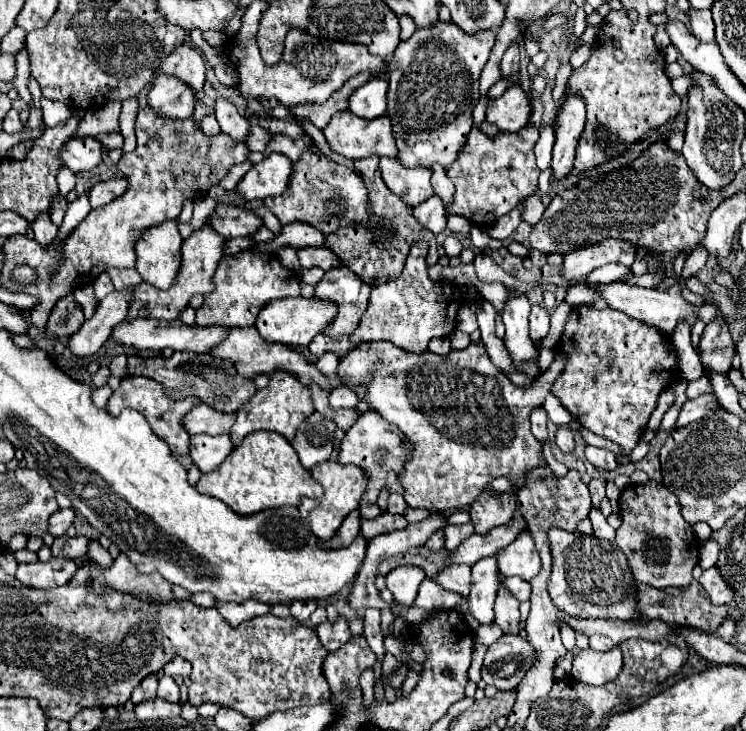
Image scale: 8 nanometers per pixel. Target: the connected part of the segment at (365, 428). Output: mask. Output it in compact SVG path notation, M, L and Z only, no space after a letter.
M367 411L353 423L351 429L345 431L337 461L343 463L343 465L345 463L357 465L369 477L369 485L367 485L367 491L363 493L361 503L375 503L381 489L385 487L385 489L389 489L389 509L391 509L391 513L405 513L405 509L409 509L409 505L403 499L403 487L399 485L397 477L403 469L403 461L407 461L407 455L409 455L409 445L399 437L397 427L393 423L385 421L381 415L377 415L373 411Z

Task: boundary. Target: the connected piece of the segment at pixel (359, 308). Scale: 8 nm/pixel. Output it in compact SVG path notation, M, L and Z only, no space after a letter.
M339 267L325 273L315 285L315 297L333 301L339 309L337 317L325 327L325 335L351 333L369 305L369 287L351 269Z

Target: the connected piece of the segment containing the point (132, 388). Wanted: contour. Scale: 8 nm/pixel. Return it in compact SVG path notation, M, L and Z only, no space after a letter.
M127 375L121 379L121 385L111 393L109 401L107 401L107 413L109 415L119 415L123 407L131 407L131 409L137 409L139 413L145 415L145 419L149 421L153 433L157 437L161 437L171 453L177 457L177 455L187 455L187 447L189 447L189 433L185 433L185 427L181 425L181 421L185 419L185 413L189 413L189 409L197 407L199 403L203 401L197 401L197 397L185 397L185 399L173 399L167 395L165 387L161 387L161 383L153 381L153 379L145 379L145 377L133 377L133 375Z

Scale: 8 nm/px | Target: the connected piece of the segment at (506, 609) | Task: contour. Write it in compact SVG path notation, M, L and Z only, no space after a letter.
M503 585L495 599L495 625L499 625L503 633L519 635L519 601Z

